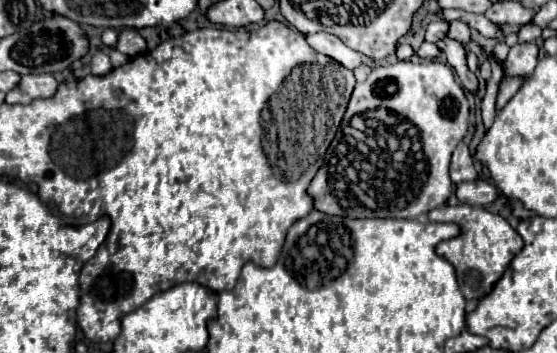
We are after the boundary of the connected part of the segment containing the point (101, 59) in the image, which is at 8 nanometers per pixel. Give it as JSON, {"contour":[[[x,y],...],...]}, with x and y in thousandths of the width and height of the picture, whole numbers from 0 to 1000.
{"contour":[[[183,147],[169,153],[169,164],[165,164],[165,210],[169,210],[169,215],[187,215],[187,210],[194,210],[197,198],[201,198],[197,164],[194,164],[190,153],[183,153]]]}

